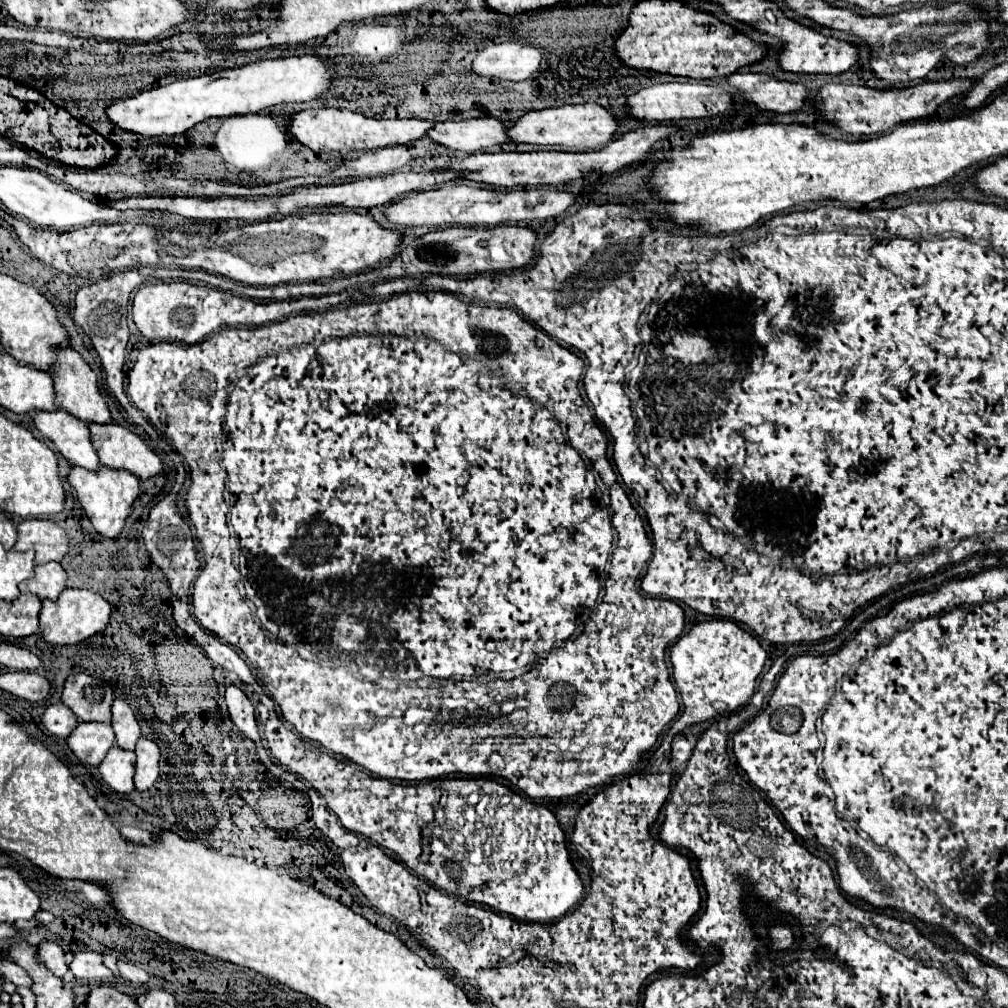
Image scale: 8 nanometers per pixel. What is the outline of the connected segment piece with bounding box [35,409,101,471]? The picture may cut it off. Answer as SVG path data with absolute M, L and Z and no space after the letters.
M37 411L35 413L37 429L55 443L57 451L69 461L69 465L77 465L83 469L97 471L101 469L99 455L91 445L89 425L79 421L71 413L57 411Z

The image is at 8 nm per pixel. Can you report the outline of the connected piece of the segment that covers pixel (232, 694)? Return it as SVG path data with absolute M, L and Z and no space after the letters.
M227 685L224 697L227 707L229 707L231 721L237 725L237 729L241 733L245 733L247 737L257 735L255 711L246 694L235 685Z

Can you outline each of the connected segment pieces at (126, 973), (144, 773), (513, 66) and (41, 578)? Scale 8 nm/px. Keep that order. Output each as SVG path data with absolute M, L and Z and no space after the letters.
M119 961L119 971L123 975L125 981L129 981L131 985L147 985L149 983L149 973L131 965L131 963L125 963L125 961Z
M141 737L137 741L135 755L137 755L137 763L135 763L133 783L137 791L145 791L159 777L159 747L153 741Z
M499 43L485 47L473 61L473 71L483 77L525 81L537 73L541 53L525 43Z
M47 563L35 569L35 577L21 583L23 593L35 593L41 599L57 599L59 593L67 587L67 573L61 563Z

